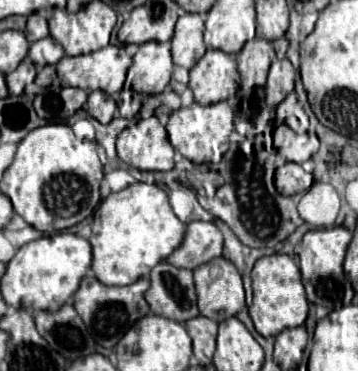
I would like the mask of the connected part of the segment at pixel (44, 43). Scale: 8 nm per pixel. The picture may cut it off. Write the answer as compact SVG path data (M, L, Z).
M46 37L32 43L28 55L34 61L34 65L40 69L44 65L56 65L64 57L64 49L58 41L54 41L52 37Z

